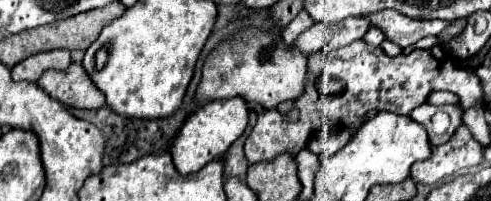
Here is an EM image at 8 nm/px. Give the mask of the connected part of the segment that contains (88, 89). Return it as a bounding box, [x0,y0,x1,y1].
[37,63,105,109]

